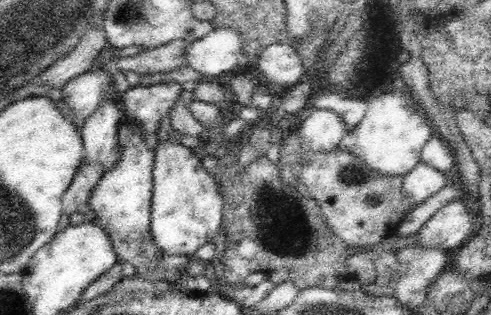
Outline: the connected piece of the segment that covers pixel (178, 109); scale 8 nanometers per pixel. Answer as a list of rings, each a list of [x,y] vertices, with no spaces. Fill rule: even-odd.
[[[183,90],[169,110],[170,122],[176,133],[188,134],[188,136],[203,139],[207,127],[194,119],[192,112],[188,109],[193,100],[195,100],[195,94]]]

